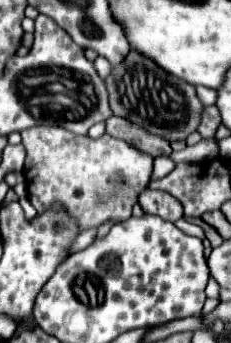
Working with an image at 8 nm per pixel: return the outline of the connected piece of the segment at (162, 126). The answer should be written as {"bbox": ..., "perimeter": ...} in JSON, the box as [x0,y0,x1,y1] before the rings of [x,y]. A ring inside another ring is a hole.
{"bbox":[105,50,201,140],"perimeter":[[[135,50],[129,52],[127,60],[123,64],[117,64],[111,72],[111,76],[105,80],[107,92],[111,100],[111,110],[115,116],[127,118],[143,128],[147,132],[173,140],[185,140],[191,132],[197,130],[201,104],[195,96],[195,88],[169,72],[163,72],[157,64],[147,60],[145,56],[139,56]]]}

